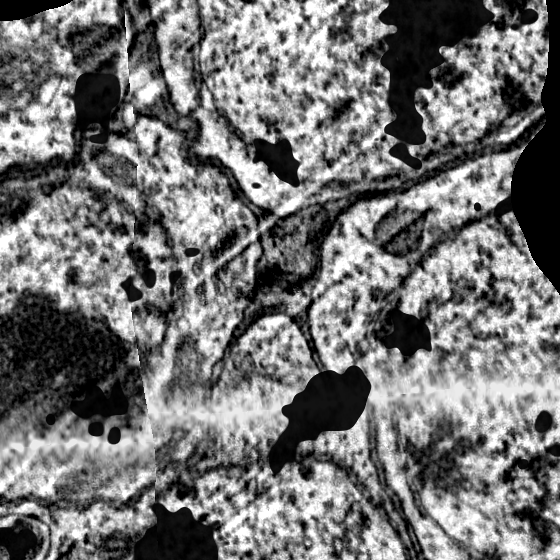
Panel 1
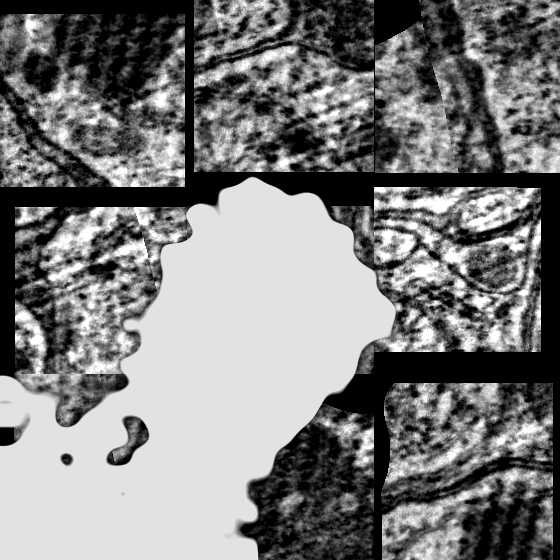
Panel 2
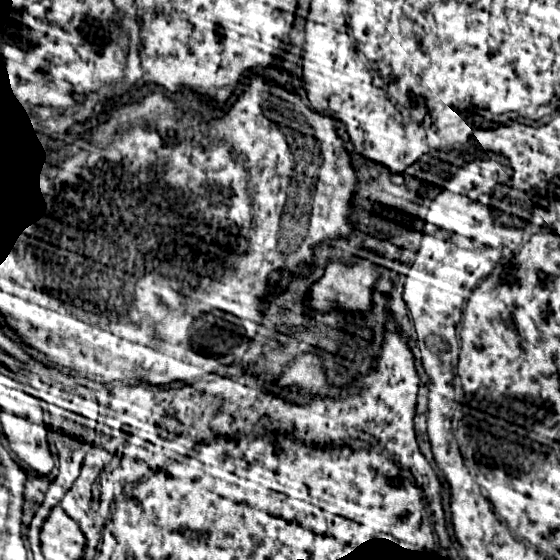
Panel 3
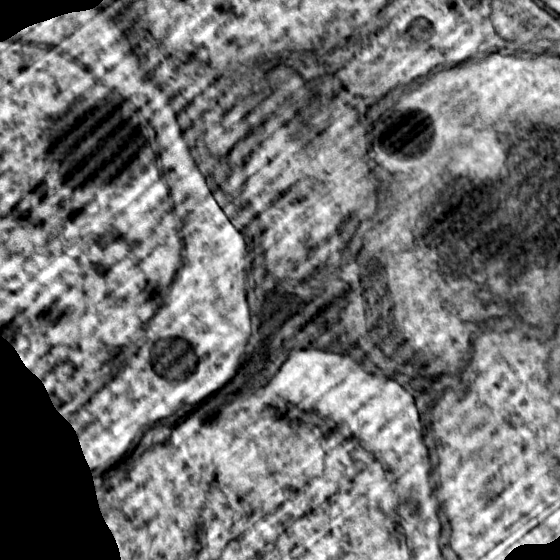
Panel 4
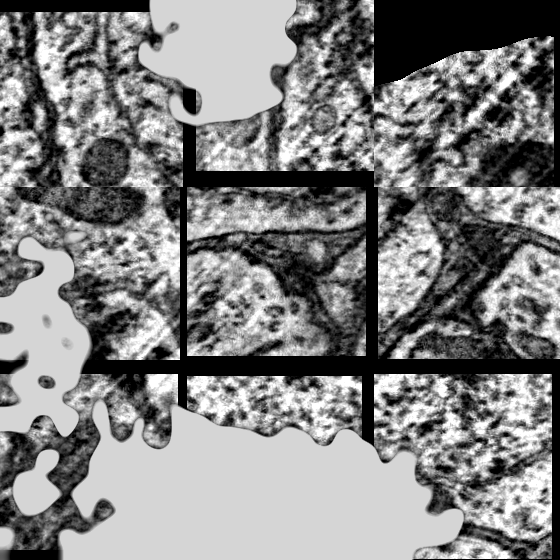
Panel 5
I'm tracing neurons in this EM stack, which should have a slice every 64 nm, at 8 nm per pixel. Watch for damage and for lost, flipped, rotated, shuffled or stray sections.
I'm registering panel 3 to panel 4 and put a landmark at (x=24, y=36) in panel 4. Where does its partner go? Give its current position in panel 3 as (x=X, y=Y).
(x=539, y=559)

